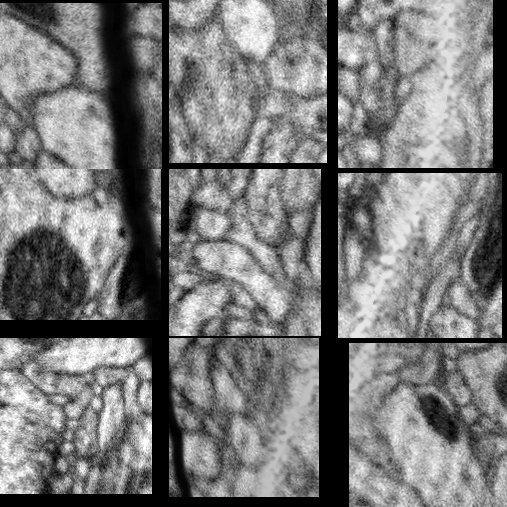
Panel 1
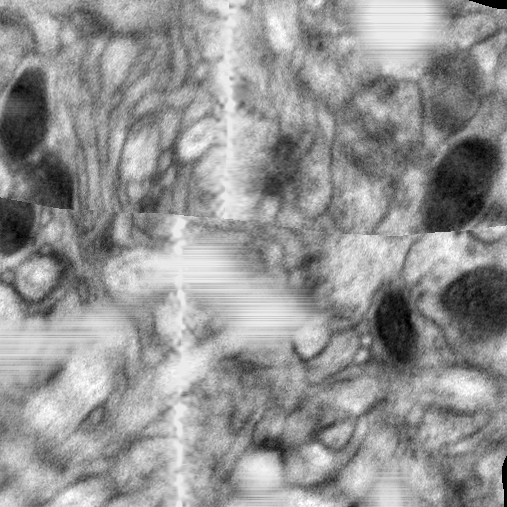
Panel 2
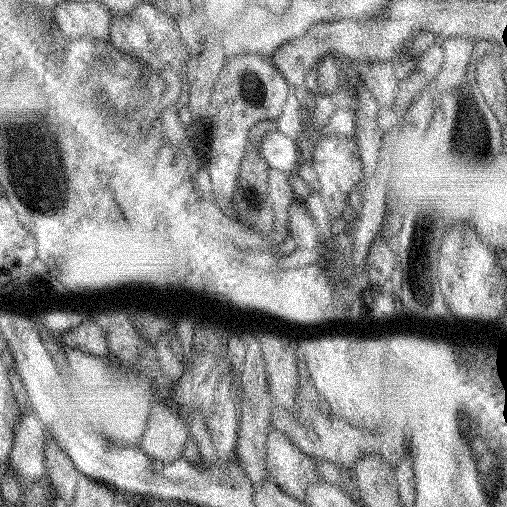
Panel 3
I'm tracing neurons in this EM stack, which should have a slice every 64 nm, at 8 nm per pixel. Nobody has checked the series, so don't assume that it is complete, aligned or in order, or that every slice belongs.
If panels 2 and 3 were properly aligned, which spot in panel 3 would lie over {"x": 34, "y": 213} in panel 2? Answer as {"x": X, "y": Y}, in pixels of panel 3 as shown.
{"x": 407, "y": 247}

